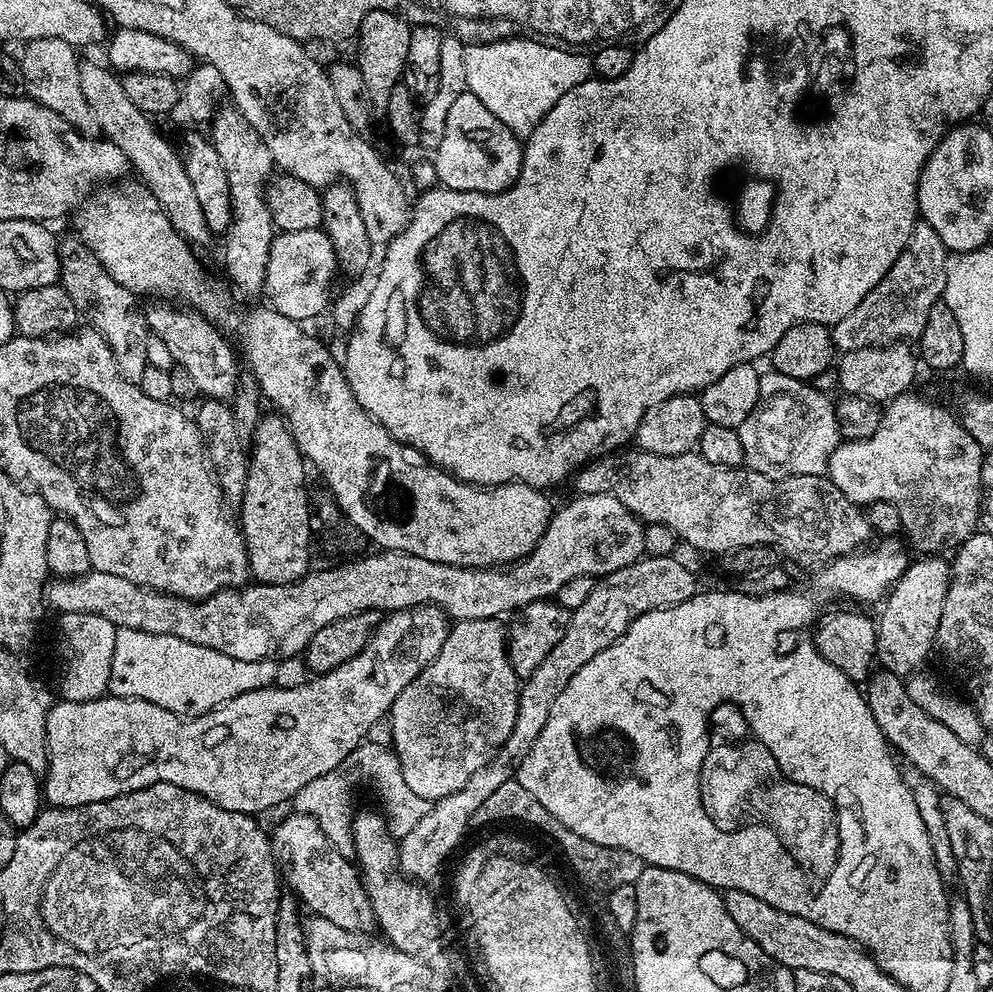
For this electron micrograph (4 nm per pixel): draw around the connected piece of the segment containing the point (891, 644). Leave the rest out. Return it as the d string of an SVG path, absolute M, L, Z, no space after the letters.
M916 558L909 563L900 581L883 601L876 625L876 659L879 667L895 676L907 678L923 669L928 651L936 643L938 622L942 622L942 606L946 606L946 590L950 568L940 558Z

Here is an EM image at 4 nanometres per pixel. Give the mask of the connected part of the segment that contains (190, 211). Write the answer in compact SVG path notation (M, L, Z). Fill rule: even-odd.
M100 64L80 65L80 81L82 94L90 110L98 117L98 126L103 139L109 140L122 154L126 154L131 171L141 176L143 187L151 192L152 197L160 204L160 209L170 218L174 230L179 236L184 237L189 244L199 246L208 239L213 239L214 234L206 226L206 218L202 215L202 206L198 197L194 195L194 186L186 174L184 164L180 160L180 153L172 144L155 128L153 117L146 115L122 90L122 79L111 67Z

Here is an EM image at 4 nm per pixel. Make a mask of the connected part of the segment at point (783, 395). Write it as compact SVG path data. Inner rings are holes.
M775 370L763 371L759 380L759 402L750 417L737 428L742 442L744 464L767 479L786 479L796 475L823 476L828 471L828 463L834 450L842 443L840 420L836 417L833 397L819 392L815 383L798 378L790 378Z

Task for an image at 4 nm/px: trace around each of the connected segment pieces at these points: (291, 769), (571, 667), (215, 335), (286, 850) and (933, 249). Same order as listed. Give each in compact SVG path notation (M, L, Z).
M425 606L423 608L403 608L400 612L389 612L381 619L376 632L368 640L360 653L338 666L334 670L317 675L309 684L296 684L293 688L280 688L273 686L262 690L250 690L246 694L238 694L238 698L230 698L225 704L220 704L214 710L210 710L201 716L185 718L176 716L170 710L162 710L162 706L154 706L154 702L146 702L142 698L130 698L129 696L114 696L105 694L97 700L86 702L74 702L73 700L55 701L56 705L49 707L46 712L46 746L48 747L48 770L42 776L42 796L53 808L77 808L86 806L90 802L102 802L115 796L124 796L134 790L142 790L146 786L154 786L158 782L170 782L174 786L182 786L182 790L196 792L202 798L214 802L214 806L222 806L222 810L234 810L249 814L261 814L267 808L276 808L279 804L291 801L302 790L302 786L314 782L314 778L322 778L322 774L330 774L341 762L356 749L357 744L365 739L364 736L380 719L382 721L389 715L391 704L398 694L414 678L420 674L437 658L446 642L450 629L449 617L445 616L439 608Z
M650 556L634 561L622 570L614 570L609 576L599 577L586 602L571 611L570 626L566 626L562 642L558 642L558 646L546 654L542 666L538 666L538 670L534 670L534 674L519 685L517 718L510 736L497 750L493 760L484 769L478 770L460 790L435 801L426 816L399 839L397 867L403 875L428 884L439 874L444 860L470 829L474 811L486 802L486 798L490 798L490 794L494 794L494 790L498 790L498 786L502 786L502 782L515 777L522 758L526 758L526 754L530 754L530 746L538 742L538 734L542 734L542 726L546 726L546 718L550 718L550 709L558 694L566 690L566 682L570 682L570 678L574 678L574 674L578 674L578 670L582 670L594 654L602 654L602 650L623 638L624 631L642 614L678 606L696 596L696 576L682 561L672 556Z
M156 302L146 312L148 331L166 342L167 349L173 355L175 367L184 368L187 374L194 378L200 396L213 400L231 401L236 395L236 385L240 382L241 369L236 368L238 356L232 353L230 345L224 341L224 336L208 321L207 315L187 307L171 308L171 303Z
M291 815L276 829L271 829L270 841L275 859L288 867L285 872L283 869L282 876L287 883L288 880L292 883L291 891L299 903L311 915L326 918L326 922L334 922L334 926L342 926L342 930L371 933L377 927L376 915L357 865L333 846L314 818Z
M917 221L911 242L882 278L854 310L831 327L832 342L841 353L859 349L882 348L899 342L919 339L930 310L943 299L949 253L934 228Z

